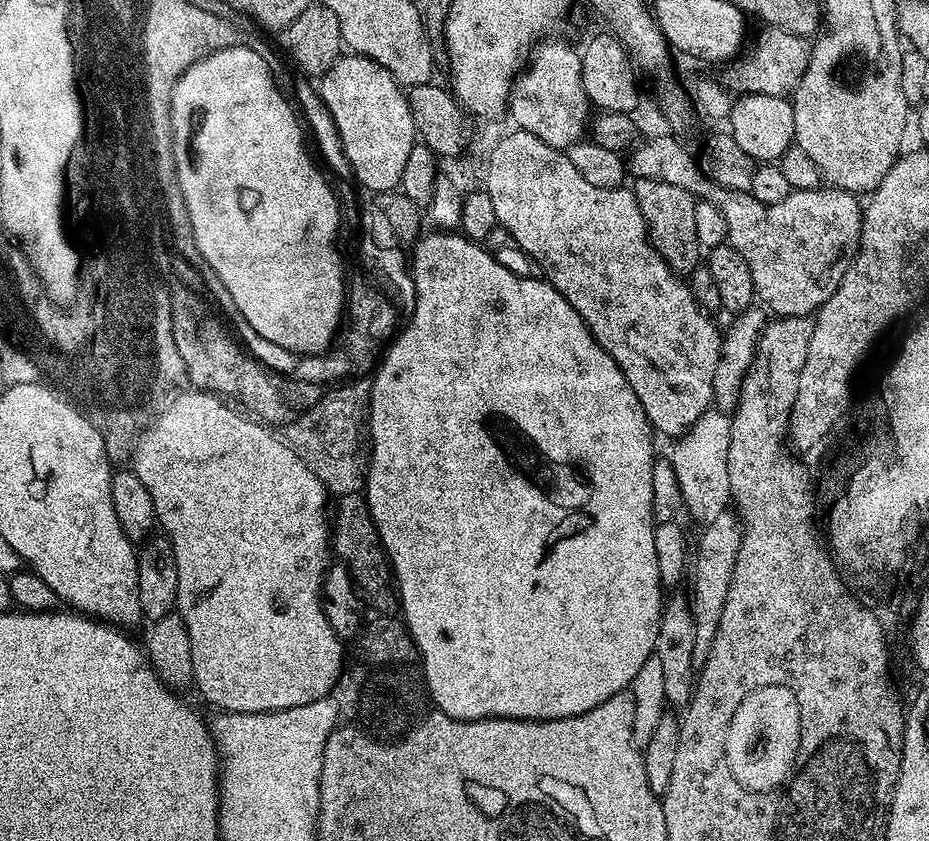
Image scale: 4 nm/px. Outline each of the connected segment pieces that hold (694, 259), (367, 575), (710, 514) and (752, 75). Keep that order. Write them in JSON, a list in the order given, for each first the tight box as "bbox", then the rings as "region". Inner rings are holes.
[{"bbox":[631,179,702,274],"region":[[[637,179],[631,189],[636,196],[638,210],[642,210],[642,218],[648,227],[648,240],[659,250],[660,256],[672,267],[672,271],[677,274],[691,274],[695,268],[701,267],[702,249],[698,234],[694,234],[696,197],[669,182],[654,180]]]},{"bbox":[330,492,392,608],"region":[[[360,492],[346,494],[335,501],[334,515],[330,520],[330,548],[339,563],[350,566],[356,573],[356,578],[364,585],[365,592],[368,592],[373,603],[379,604],[380,608],[392,608],[388,556],[380,544],[380,535],[376,532],[367,502]]]},{"bbox":[670,408,731,524],"region":[[[711,408],[675,444],[670,459],[678,484],[682,489],[684,508],[702,524],[707,524],[722,514],[731,503],[729,450],[731,417],[725,412]]]},{"bbox":[730,27,810,97],"region":[[[761,27],[756,36],[756,45],[745,47],[739,57],[731,61],[730,68],[736,71],[735,91],[740,94],[757,92],[771,96],[791,97],[802,82],[802,74],[808,65],[810,44],[803,36],[796,36],[781,28]]]}]

